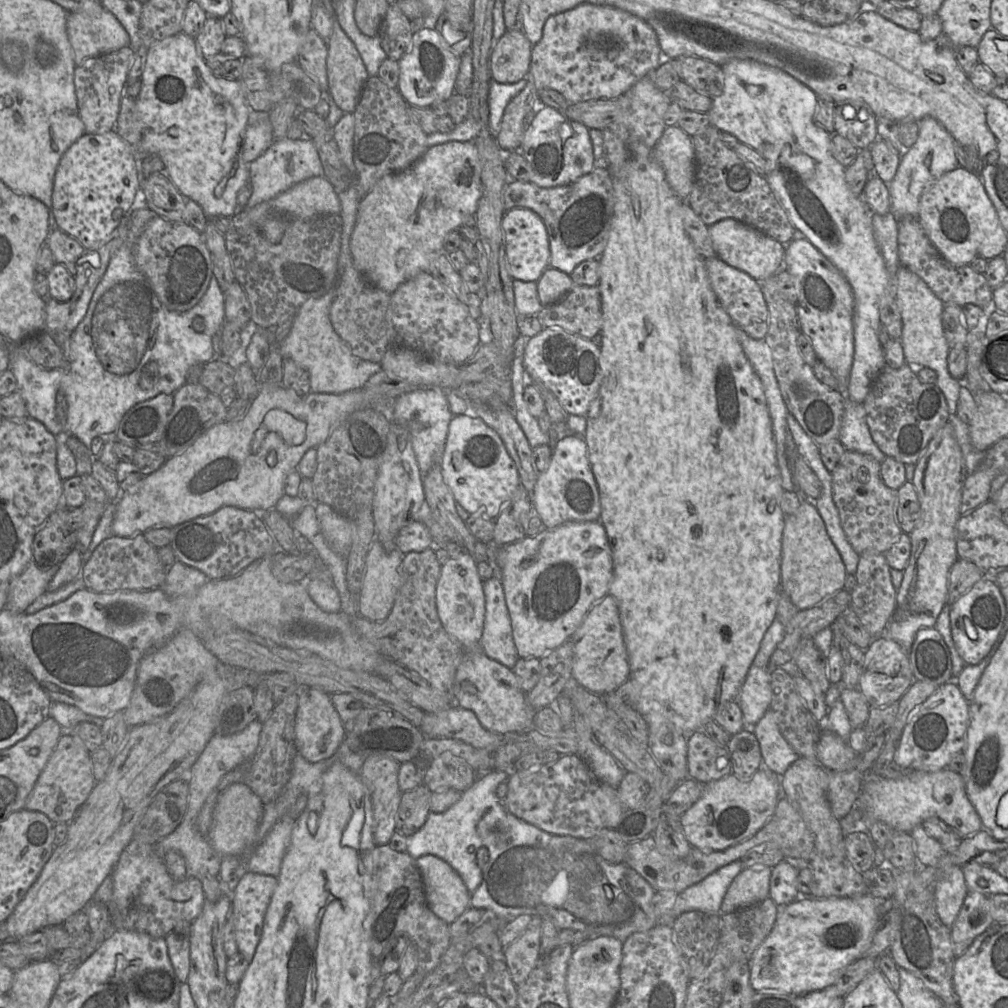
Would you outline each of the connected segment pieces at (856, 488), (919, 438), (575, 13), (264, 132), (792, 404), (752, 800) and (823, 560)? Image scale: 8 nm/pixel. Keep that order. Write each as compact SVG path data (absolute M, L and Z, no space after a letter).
M846 450L831 471L832 495L841 526L849 543L859 555L865 551L885 553L902 534L896 521L897 491L885 485L880 470L880 463L872 456Z
M905 364L900 368L891 368L888 365L878 374L863 403L870 434L886 456L902 462L916 465L931 439L948 422L949 412L946 399L935 383L923 383L917 370Z
M580 4L551 16L540 41L532 45L528 76L538 91L553 89L570 103L613 99L629 92L641 78L648 76L665 59L655 30L640 17L608 5Z
M251 110L245 131L244 161L250 164L258 159L273 141L269 112Z
M775 275L758 283L768 308L768 331L764 341L771 350L774 373L788 412L818 446L838 440L848 400L846 393L820 382L813 368L803 360L797 346L801 330L796 307L777 292Z
M764 767L749 781L730 774L704 784L699 800L680 816L687 841L700 850L724 850L756 834L771 819L781 794L781 777Z
M802 499L794 514L786 515L782 533L781 590L799 610L811 608L844 589L847 571L817 508Z

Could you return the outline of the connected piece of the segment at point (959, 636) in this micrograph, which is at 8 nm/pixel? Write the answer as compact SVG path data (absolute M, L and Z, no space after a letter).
M986 576L960 596L950 610L950 625L955 646L966 664L981 662L996 642L1006 619L1006 603L992 576Z

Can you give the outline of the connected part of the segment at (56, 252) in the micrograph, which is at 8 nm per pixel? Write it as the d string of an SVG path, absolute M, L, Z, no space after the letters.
M59 228L50 229L45 245L52 252L55 264L64 265L75 275L76 263L86 250L83 245Z

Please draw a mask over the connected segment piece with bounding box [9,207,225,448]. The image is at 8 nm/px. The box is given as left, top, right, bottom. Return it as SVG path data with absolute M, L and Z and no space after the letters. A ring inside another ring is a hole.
M148 207L132 211L131 224L126 240L121 245L121 247L119 247L116 250L116 252L112 255L103 277L101 278L96 289L94 290L93 296L91 298L86 315L84 316L83 320L79 323L79 325L76 327L73 333L69 336L68 340L62 344L62 351L67 361L66 368L54 368L54 369L41 368L36 364L34 364L26 356L23 348L21 347L21 344L11 343L12 345L9 348L9 360L10 360L9 369L13 372L17 380L16 391L24 399L28 415L31 418L36 419L41 423L43 423L46 426L46 428L57 437L63 437L66 434L70 434L77 437L86 447L90 448L91 442L95 437L100 437L102 435L113 435L122 417L134 405L146 401L148 399L151 399L161 393L173 394L180 387L182 387L184 384L187 383L188 372L192 366L197 364L204 365L205 363L215 358L215 353L213 351L213 345L212 345L212 337L214 336L214 334L216 334L218 331L222 329L222 326L225 322L224 295L216 278L214 276L212 277L209 283L209 287L205 292L204 296L193 308L184 312L175 312L167 310L161 304L158 297L154 293L150 283L145 278L145 276L139 271L139 269L135 264L134 254L133 254L134 245L139 236L141 235L141 233L143 232L144 228L148 224L148 222L155 216L158 215ZM196 317L201 317L204 320L204 329L202 332L196 332L192 326L193 320ZM59 391L62 391L68 405L67 422L65 426L63 426L61 423L58 422L55 415L56 394Z

